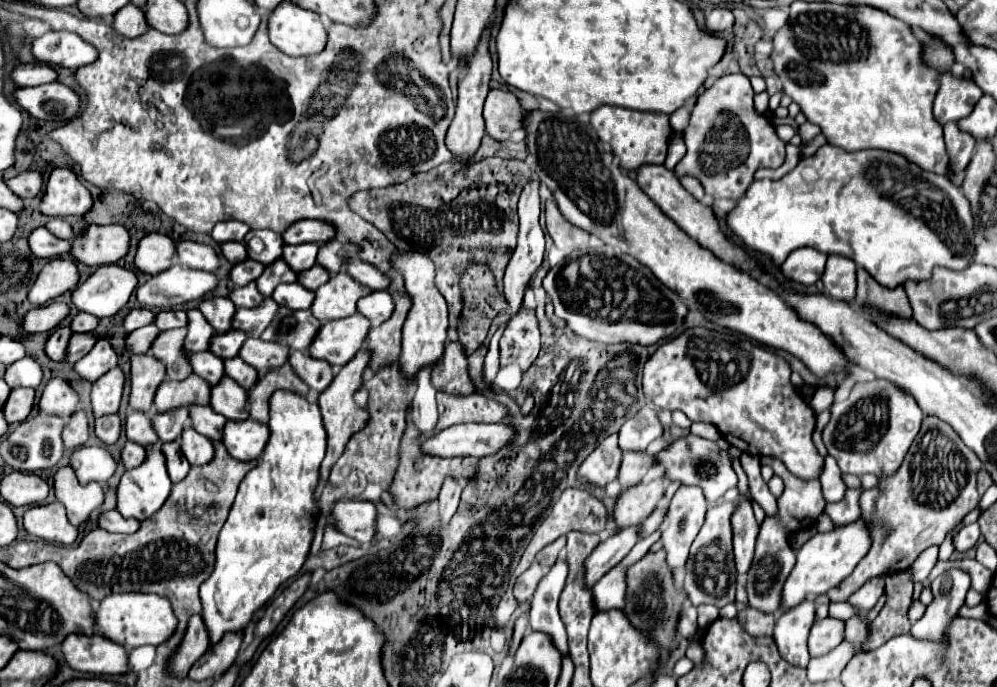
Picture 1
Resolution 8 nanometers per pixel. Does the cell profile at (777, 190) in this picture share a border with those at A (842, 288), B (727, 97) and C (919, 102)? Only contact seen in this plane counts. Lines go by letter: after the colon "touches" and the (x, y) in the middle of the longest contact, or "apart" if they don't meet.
A: touches (845, 257)
B: touches (746, 190)
C: touches (896, 153)

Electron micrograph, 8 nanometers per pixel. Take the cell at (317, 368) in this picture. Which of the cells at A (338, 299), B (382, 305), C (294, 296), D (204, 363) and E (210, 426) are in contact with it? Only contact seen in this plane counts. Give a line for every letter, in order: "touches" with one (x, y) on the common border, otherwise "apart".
A: apart
B: apart
C: apart
D: apart
E: apart

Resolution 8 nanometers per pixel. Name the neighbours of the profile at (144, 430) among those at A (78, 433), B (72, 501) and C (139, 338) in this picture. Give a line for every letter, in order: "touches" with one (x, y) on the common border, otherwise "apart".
A: apart
B: apart
C: apart

